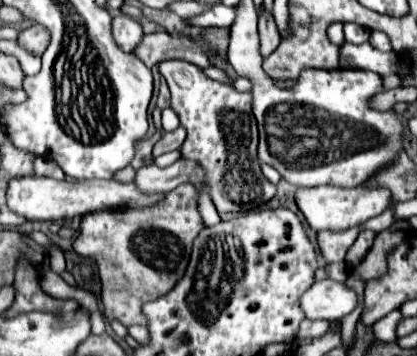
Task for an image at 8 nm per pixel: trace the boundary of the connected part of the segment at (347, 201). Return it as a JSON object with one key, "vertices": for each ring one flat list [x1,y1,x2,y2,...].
{"vertices":[[313,187,313,189,299,189,295,193,295,203,299,211,305,215,309,227,313,231,343,231,351,229,365,219,381,215,385,209,391,209,391,197,385,189,339,189,339,187]]}

